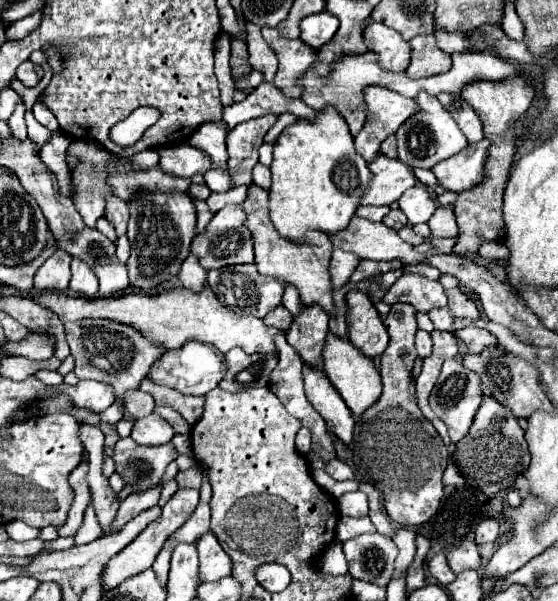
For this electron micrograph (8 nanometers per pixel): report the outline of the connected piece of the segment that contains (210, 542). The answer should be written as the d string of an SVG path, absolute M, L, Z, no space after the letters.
M212 532L204 534L198 540L196 548L198 548L198 558L200 558L200 580L202 582L204 580L212 582L212 580L232 574L232 560L222 550L222 546L218 544L218 540Z

